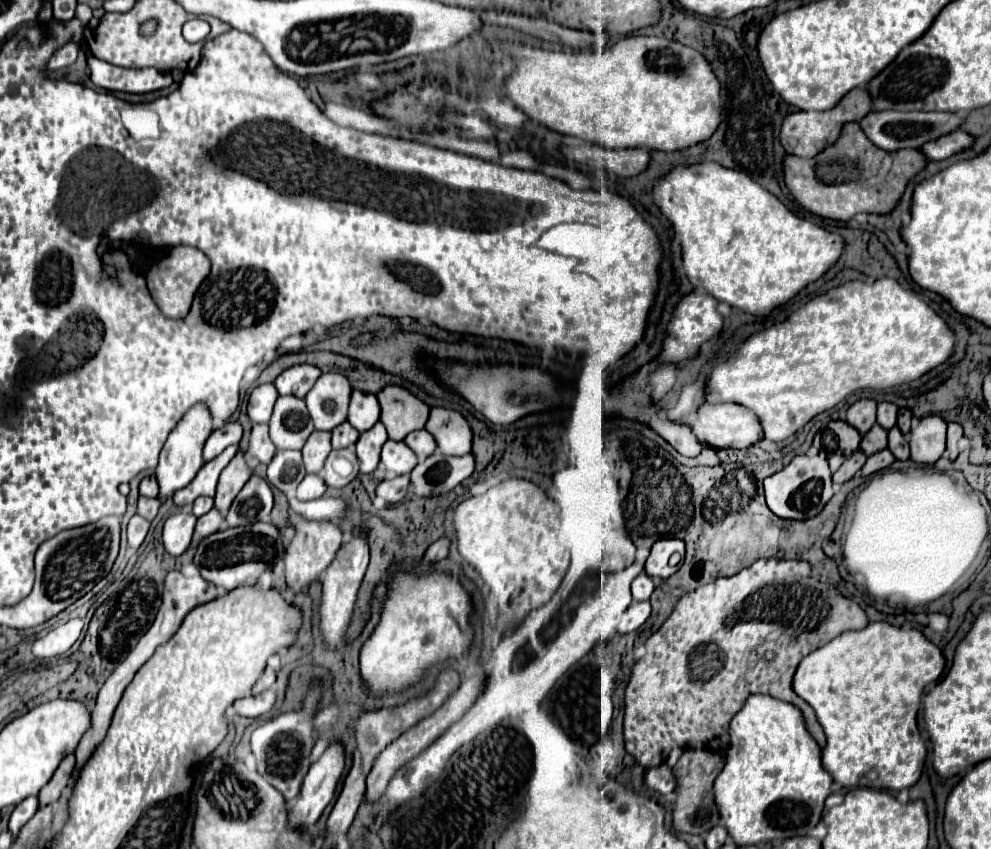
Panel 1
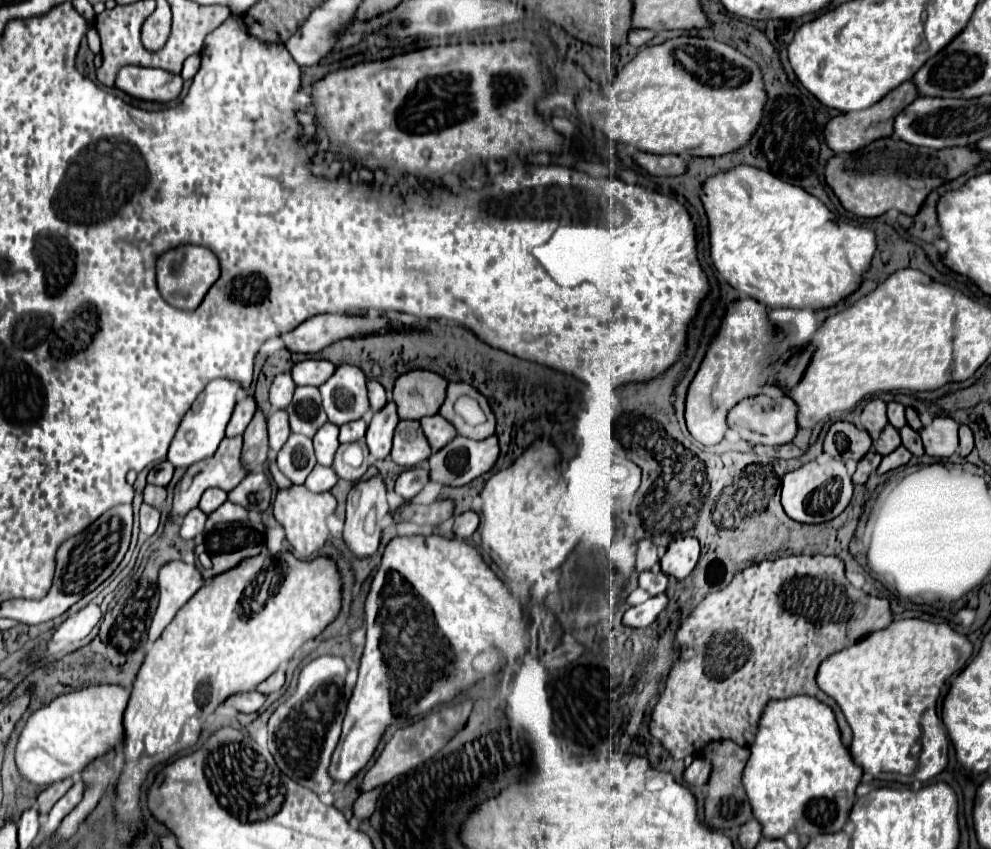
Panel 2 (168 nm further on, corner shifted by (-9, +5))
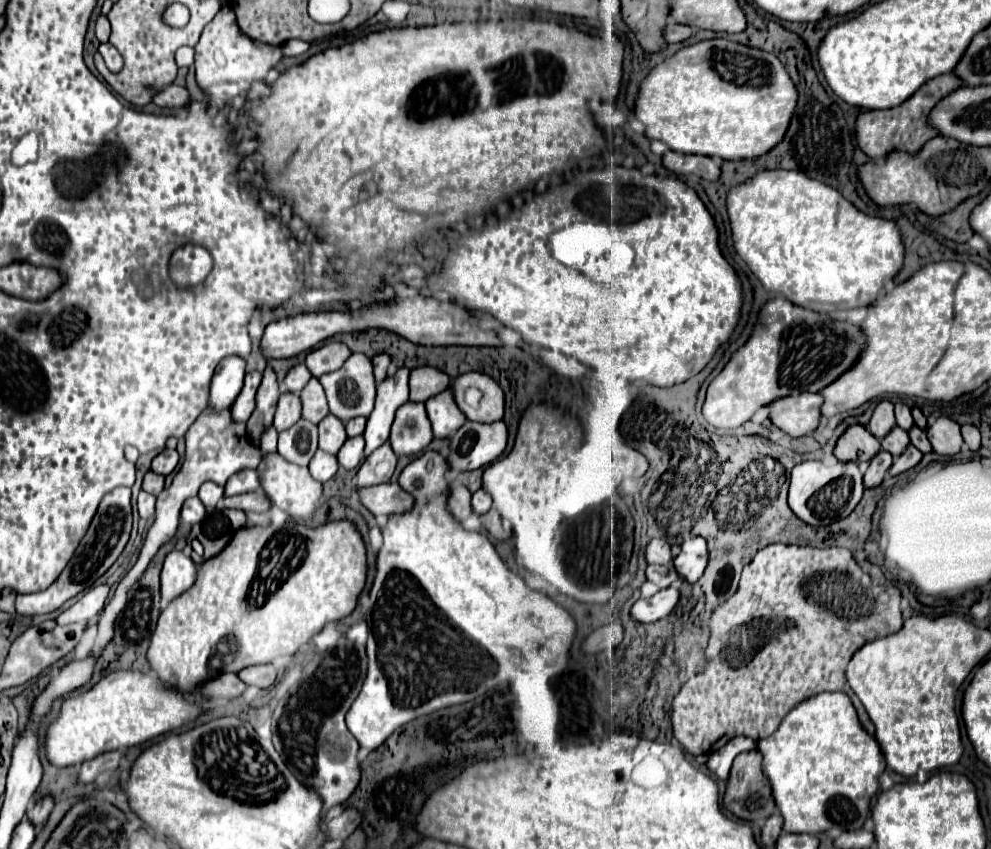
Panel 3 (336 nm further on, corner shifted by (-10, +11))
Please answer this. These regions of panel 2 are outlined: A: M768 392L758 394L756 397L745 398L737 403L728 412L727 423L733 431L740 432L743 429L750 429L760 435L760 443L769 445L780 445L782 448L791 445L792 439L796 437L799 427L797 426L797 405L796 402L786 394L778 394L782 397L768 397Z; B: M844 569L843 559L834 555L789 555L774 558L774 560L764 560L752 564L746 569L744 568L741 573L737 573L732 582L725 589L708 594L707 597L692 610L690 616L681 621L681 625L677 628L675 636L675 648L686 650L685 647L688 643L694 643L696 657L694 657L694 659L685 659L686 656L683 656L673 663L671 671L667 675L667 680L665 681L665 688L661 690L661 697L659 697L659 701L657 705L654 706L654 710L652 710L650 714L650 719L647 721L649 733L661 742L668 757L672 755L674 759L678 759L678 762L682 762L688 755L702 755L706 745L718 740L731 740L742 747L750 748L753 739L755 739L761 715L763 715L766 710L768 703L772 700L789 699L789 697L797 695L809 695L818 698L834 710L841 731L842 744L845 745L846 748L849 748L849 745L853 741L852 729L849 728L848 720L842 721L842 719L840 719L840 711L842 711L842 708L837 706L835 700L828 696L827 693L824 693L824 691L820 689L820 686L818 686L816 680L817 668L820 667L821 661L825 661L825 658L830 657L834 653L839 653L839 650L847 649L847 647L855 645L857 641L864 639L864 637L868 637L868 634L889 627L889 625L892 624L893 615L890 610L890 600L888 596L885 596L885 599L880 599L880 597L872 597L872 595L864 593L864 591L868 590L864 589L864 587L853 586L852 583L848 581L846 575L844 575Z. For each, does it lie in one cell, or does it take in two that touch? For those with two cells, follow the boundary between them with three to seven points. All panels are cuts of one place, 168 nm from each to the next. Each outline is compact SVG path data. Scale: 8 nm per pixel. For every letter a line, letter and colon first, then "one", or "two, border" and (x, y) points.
A: one
B: one

